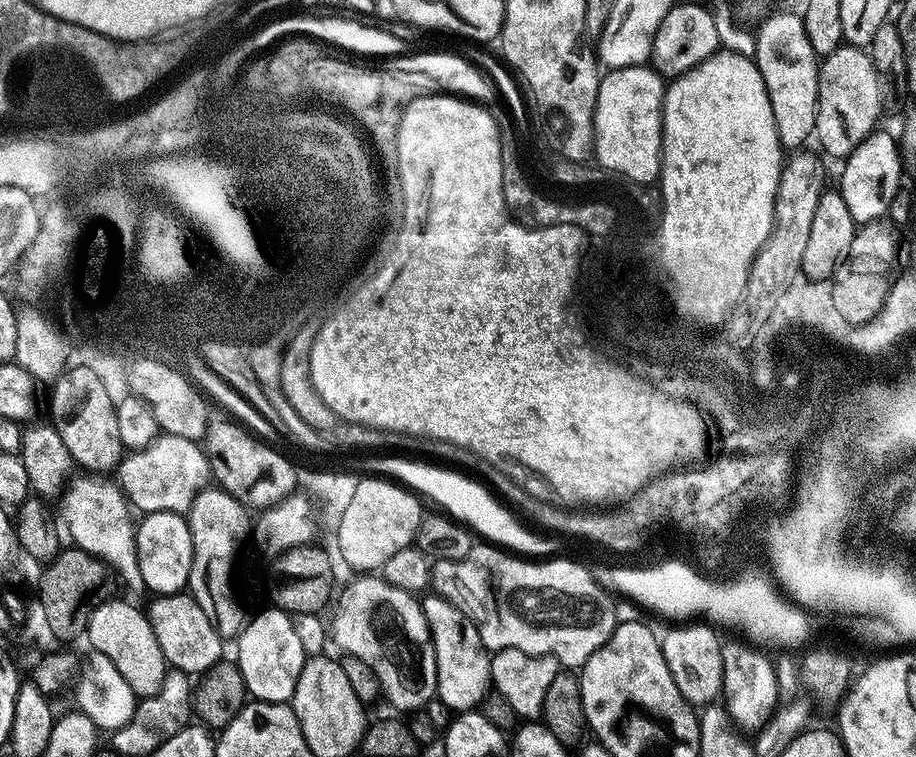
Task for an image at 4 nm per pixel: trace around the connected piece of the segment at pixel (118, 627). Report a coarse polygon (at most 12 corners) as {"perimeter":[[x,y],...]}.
{"perimeter":[[109,598],[86,640],[135,696],[158,694],[170,665],[147,615]]}

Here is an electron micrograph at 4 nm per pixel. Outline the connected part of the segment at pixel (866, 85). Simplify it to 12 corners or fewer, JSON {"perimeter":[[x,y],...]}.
{"perimeter":[[865,49],[823,57],[815,139],[847,158],[886,105]]}

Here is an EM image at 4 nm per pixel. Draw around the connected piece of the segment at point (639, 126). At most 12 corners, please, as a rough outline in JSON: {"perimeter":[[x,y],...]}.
{"perimeter":[[643,64],[601,75],[594,160],[656,172],[665,77]]}

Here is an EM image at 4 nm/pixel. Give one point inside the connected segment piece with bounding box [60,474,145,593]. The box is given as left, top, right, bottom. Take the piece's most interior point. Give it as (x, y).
(98, 515)

